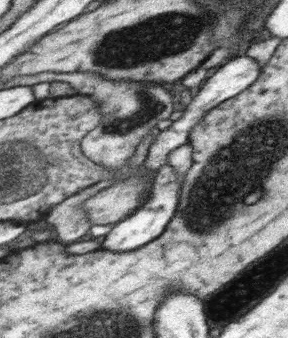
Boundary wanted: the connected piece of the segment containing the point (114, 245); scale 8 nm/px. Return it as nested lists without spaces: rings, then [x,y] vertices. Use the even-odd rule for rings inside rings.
[[[172,164],[165,165],[154,178],[153,188],[146,199],[146,203],[137,209],[129,218],[121,221],[106,237],[103,249],[126,253],[126,251],[137,251],[142,247],[153,244],[162,235],[165,235],[169,225],[173,223],[174,217],[181,207],[181,197],[185,179],[183,180],[176,167]]]

